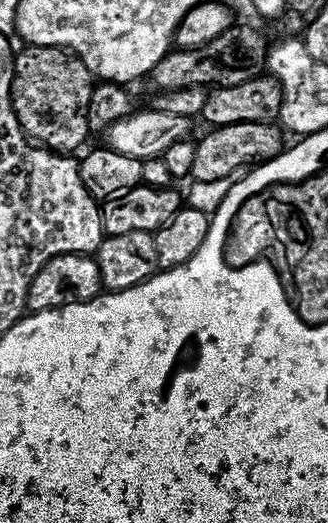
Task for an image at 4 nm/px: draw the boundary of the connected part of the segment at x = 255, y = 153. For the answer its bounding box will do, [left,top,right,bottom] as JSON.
[189,120,284,183]

